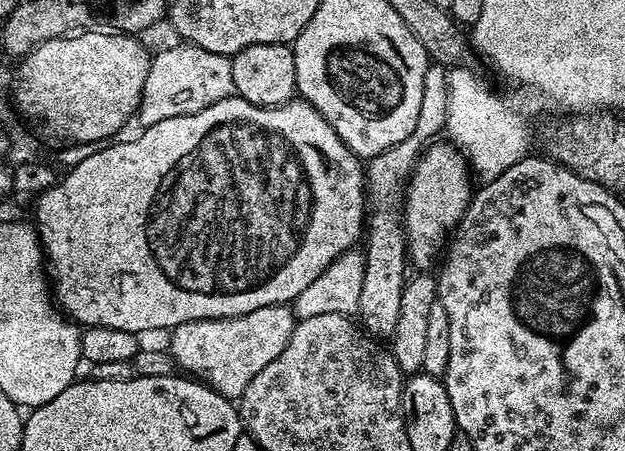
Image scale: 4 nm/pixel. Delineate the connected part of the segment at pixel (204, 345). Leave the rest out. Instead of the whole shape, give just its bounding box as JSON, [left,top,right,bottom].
[168,304,296,398]

